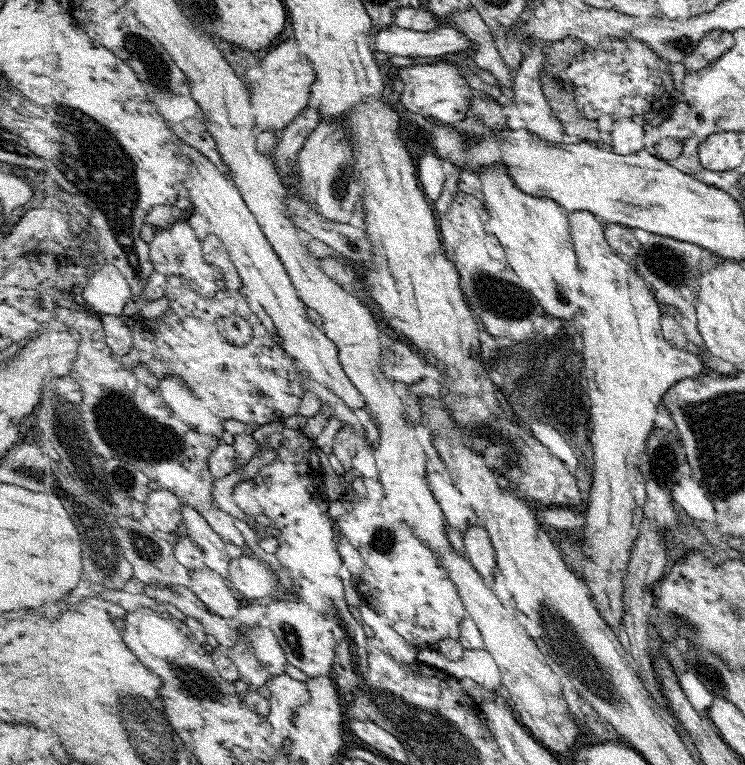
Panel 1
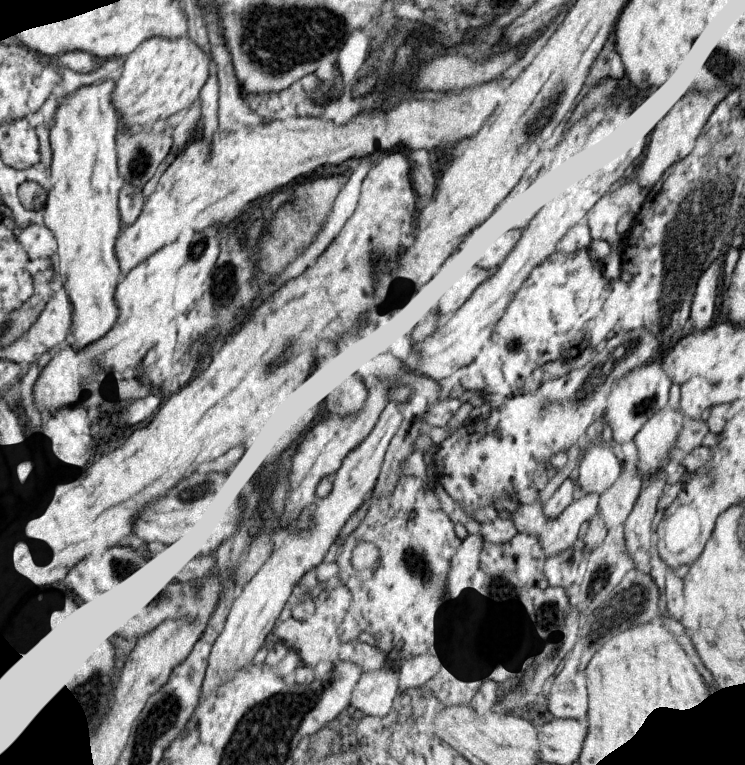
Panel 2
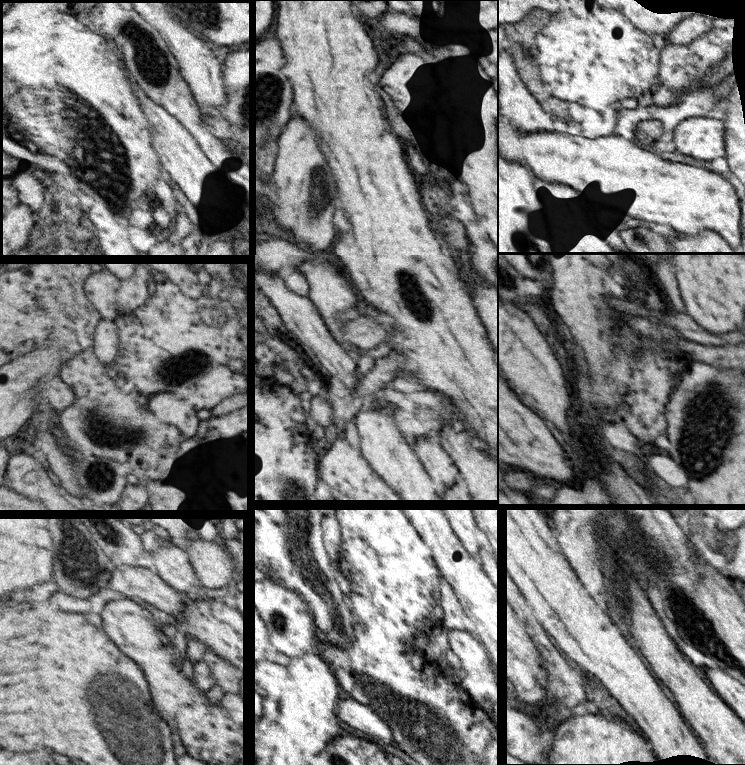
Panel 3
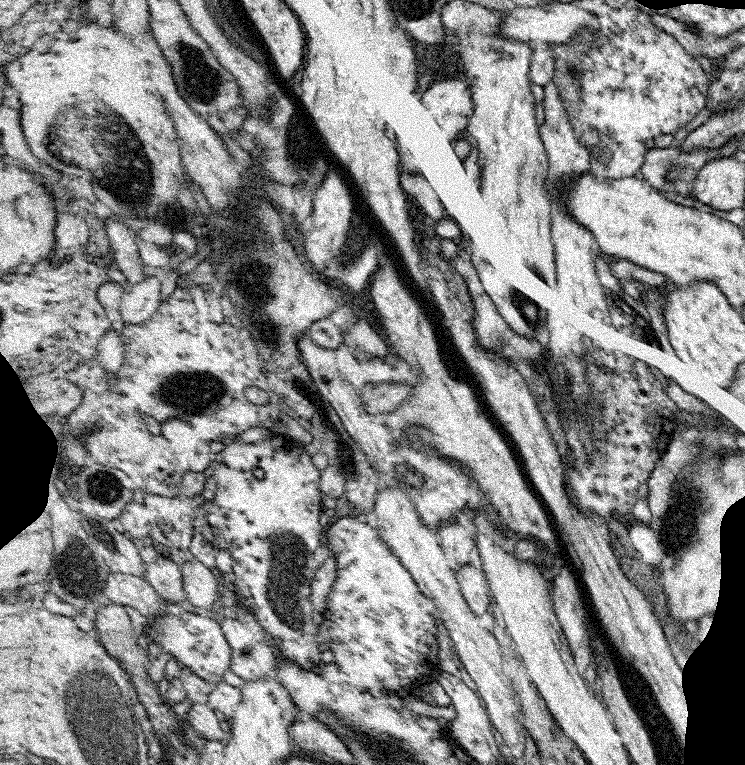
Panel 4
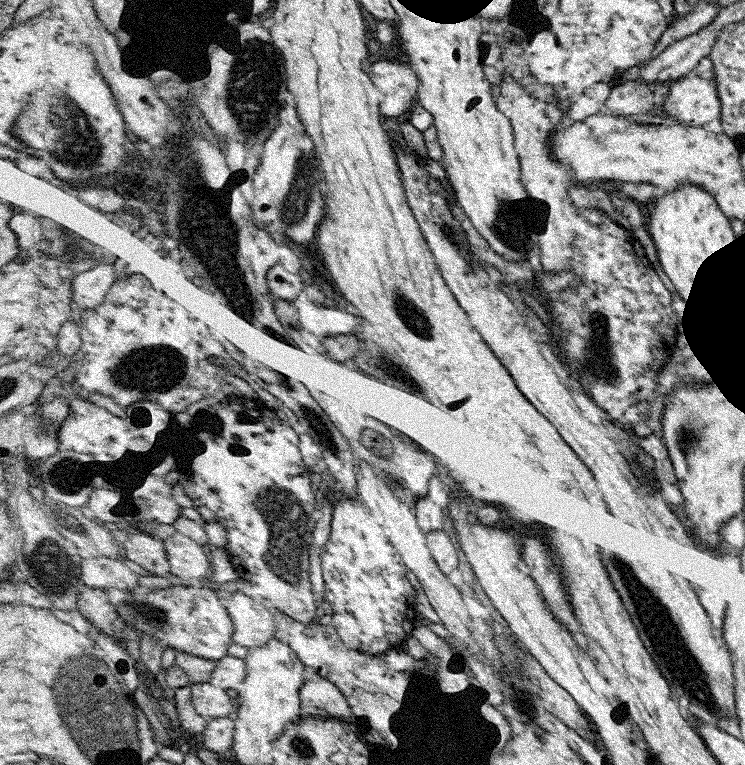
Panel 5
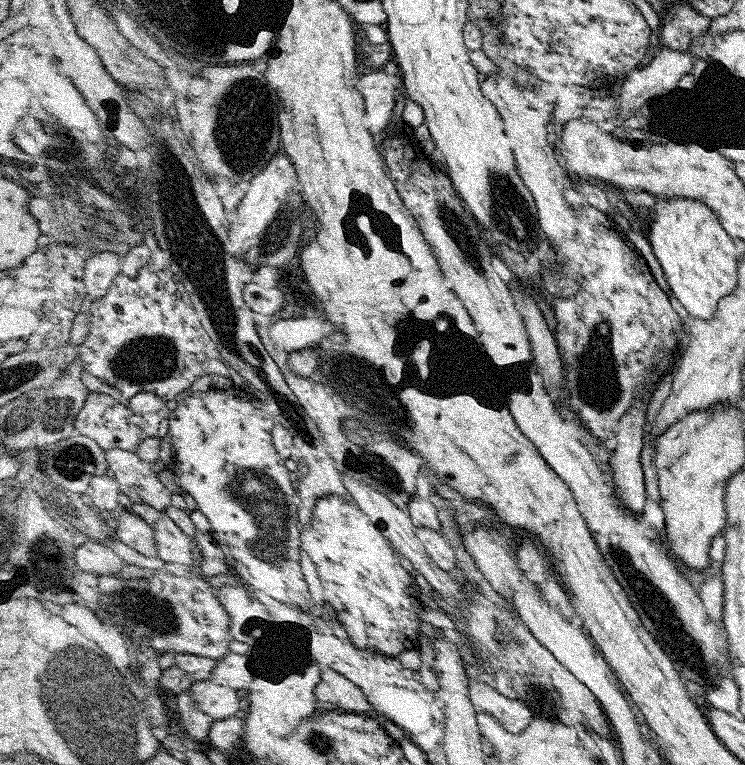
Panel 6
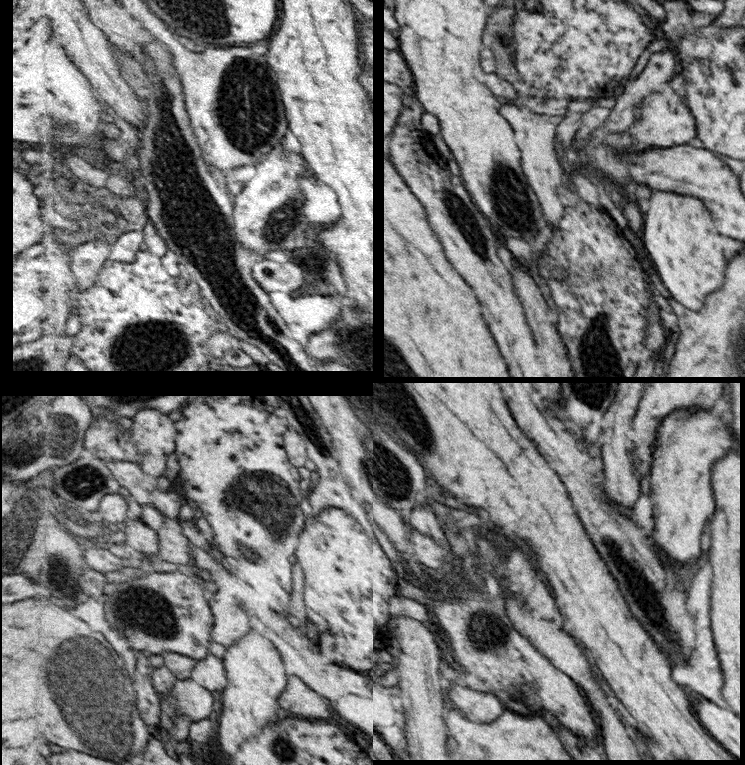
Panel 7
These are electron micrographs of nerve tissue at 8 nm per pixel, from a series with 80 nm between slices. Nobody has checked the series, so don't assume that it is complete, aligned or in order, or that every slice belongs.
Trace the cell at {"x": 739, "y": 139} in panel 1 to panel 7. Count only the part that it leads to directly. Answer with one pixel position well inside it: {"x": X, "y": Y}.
{"x": 664, "y": 121}

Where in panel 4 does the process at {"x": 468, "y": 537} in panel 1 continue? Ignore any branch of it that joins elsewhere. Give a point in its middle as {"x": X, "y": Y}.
{"x": 474, "y": 584}

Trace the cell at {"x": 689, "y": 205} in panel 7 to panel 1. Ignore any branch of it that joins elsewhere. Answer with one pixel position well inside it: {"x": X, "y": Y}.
{"x": 736, "y": 315}

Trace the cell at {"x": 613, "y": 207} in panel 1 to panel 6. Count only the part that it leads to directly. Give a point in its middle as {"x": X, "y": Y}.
{"x": 667, "y": 171}

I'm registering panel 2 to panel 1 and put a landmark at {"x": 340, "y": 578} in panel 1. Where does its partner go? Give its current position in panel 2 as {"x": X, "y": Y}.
{"x": 565, "y": 372}

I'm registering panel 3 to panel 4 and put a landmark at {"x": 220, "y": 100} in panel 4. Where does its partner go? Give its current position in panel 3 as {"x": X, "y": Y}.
{"x": 169, "y": 80}

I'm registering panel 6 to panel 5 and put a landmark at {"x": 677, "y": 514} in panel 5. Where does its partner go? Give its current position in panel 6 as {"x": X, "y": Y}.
{"x": 665, "y": 531}

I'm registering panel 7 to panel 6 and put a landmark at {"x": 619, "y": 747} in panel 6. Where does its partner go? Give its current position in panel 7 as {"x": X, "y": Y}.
{"x": 602, "y": 738}

